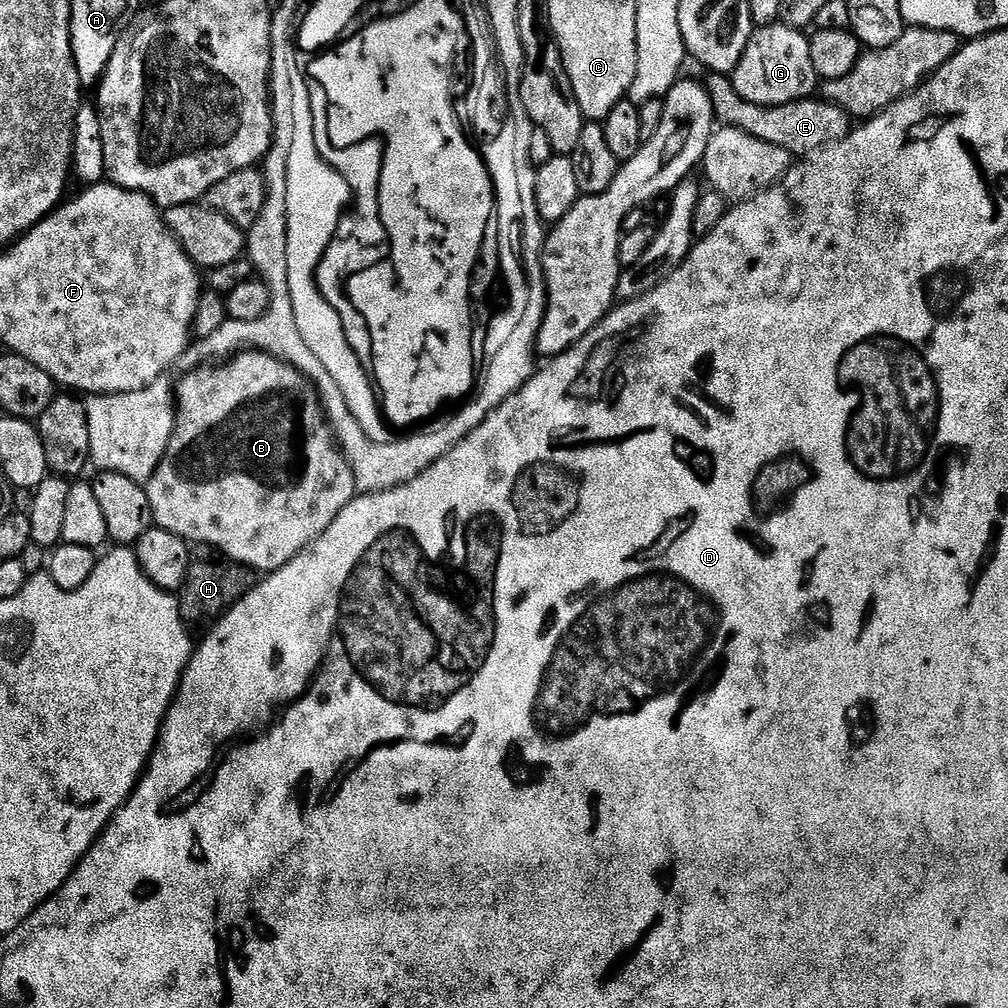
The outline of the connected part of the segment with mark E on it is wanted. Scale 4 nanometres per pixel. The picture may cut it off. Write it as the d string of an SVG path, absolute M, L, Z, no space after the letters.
M712 74L707 78L709 80L706 80L706 87L712 103L712 115L723 127L737 128L754 138L762 138L762 142L778 146L794 158L807 158L815 152L842 142L842 138L846 138L854 127L853 117L840 105L823 98L795 100L777 108L767 108L761 104L746 102L746 98L738 94L727 75Z

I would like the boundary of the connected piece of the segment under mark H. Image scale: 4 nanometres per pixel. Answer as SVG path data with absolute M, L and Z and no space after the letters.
M198 544L191 549L192 561L186 574L184 587L178 593L180 617L185 625L205 624L211 626L223 618L231 608L258 583L253 569L237 560L231 560L225 552L211 548L209 544Z

